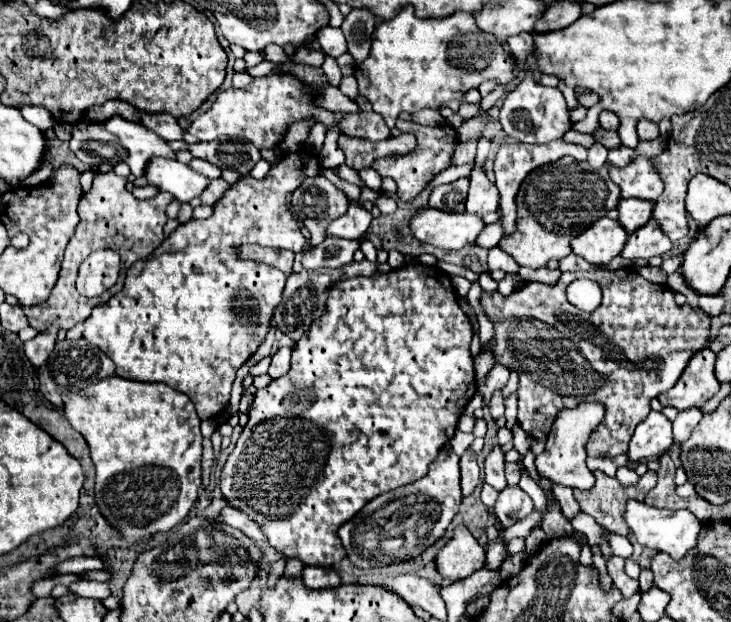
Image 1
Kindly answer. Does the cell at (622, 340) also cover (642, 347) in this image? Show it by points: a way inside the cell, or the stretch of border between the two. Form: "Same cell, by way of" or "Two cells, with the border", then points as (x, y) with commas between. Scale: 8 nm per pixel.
Same cell, by way of (632, 344)

